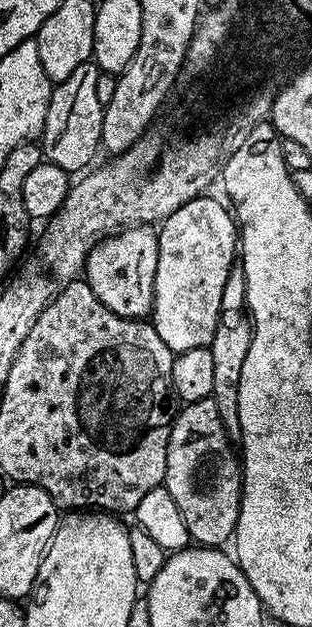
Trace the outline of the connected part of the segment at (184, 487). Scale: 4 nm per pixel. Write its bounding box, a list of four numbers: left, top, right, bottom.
[163,397,243,548]

